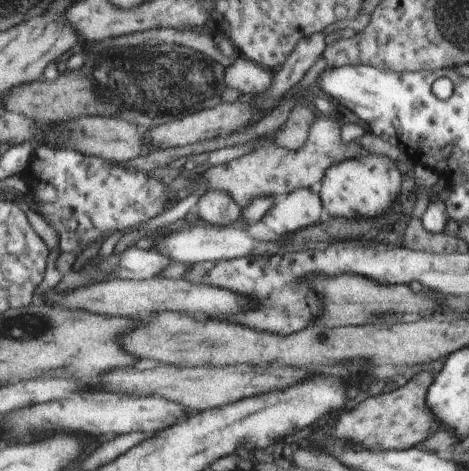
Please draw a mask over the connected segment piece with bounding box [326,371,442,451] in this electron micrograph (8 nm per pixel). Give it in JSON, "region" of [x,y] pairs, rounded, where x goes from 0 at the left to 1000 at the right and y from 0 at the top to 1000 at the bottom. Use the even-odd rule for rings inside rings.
{"region":[[[900,788],[883,796],[870,815],[832,837],[780,845],[751,875],[738,875],[716,904],[699,900],[695,921],[783,953],[851,958],[896,947],[915,926],[942,909],[936,885],[910,860],[910,832],[925,811],[928,798],[921,790]]]}

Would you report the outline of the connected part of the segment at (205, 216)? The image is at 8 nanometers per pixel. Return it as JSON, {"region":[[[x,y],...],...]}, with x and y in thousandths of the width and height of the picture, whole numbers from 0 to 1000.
{"region":[[[465,401],[443,403],[429,416],[420,437],[424,463],[441,476],[482,482],[507,471],[518,442],[490,410]]]}

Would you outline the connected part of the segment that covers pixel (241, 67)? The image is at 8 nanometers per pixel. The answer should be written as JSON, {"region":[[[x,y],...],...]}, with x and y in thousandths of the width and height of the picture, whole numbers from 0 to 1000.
{"region":[[[512,115],[497,138],[471,151],[478,183],[503,187],[518,200],[561,202],[586,174],[554,134]]]}

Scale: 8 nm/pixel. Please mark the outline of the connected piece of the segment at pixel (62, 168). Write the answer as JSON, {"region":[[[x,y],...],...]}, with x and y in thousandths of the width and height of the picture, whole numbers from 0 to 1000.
{"region":[[[90,304],[77,310],[75,335],[64,357],[49,369],[60,380],[64,406],[79,412],[83,442],[68,444],[90,454],[96,467],[128,495],[128,522],[132,535],[179,531],[192,514],[230,510],[230,501],[247,501],[247,488],[269,488],[296,476],[324,467],[350,450],[373,414],[362,403],[356,380],[320,380],[313,367],[277,357],[275,348],[239,348],[239,340],[192,333],[192,369],[188,369],[188,329],[171,327],[166,318],[111,318],[111,308]]]}

